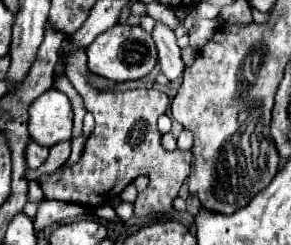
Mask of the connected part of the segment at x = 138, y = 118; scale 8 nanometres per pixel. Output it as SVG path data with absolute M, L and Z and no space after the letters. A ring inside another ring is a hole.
M73 50L71 54L65 58L65 76L81 94L87 112L93 114L95 130L87 138L79 162L43 175L38 180L45 198L75 202L83 206L101 206L107 204L107 200L119 196L123 188L135 180L135 176L145 174L151 182L137 196L135 216L149 216L161 210L171 210L173 198L177 196L181 184L191 172L191 152L167 152L161 146L157 118L167 110L167 96L155 88L137 88L129 92L99 92L87 82L89 68L85 50Z

